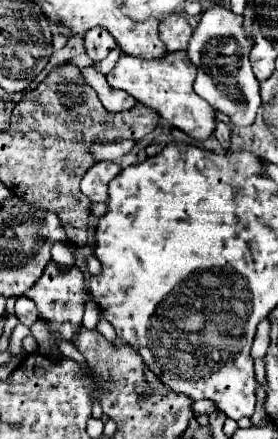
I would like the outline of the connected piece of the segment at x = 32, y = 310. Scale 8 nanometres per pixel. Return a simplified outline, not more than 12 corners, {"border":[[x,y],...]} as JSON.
{"border":[[26,296],[16,300],[14,314],[22,324],[34,324],[36,304]]}

